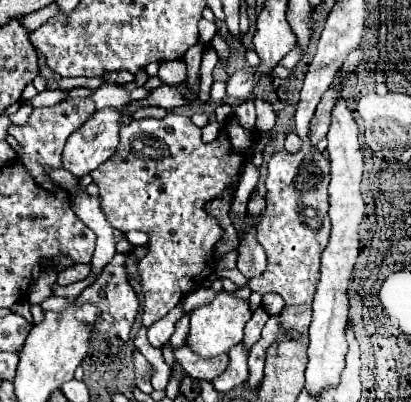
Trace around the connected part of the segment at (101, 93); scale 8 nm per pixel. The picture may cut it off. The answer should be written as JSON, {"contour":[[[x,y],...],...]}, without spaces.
{"contour":[[[102,84],[100,88],[92,90],[92,96],[94,104],[98,108],[106,108],[106,106],[112,106],[112,108],[120,108],[122,104],[130,104],[130,96],[128,96],[128,90],[124,86],[116,86],[116,84]]]}

